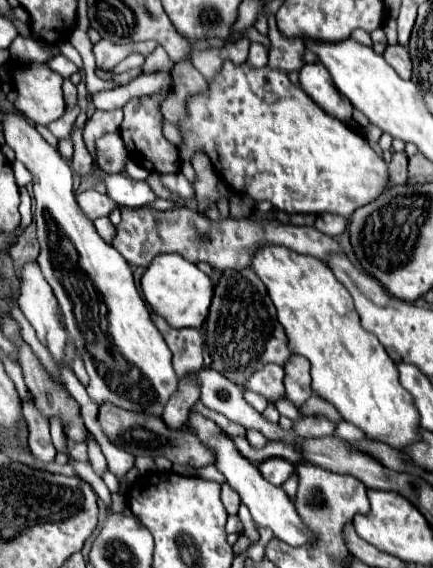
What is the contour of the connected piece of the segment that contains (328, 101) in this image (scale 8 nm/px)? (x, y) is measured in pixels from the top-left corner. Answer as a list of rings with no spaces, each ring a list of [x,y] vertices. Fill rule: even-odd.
[[[307,63],[299,71],[299,83],[303,91],[329,115],[347,123],[353,115],[353,105],[345,99],[329,79],[329,71],[323,63]]]

